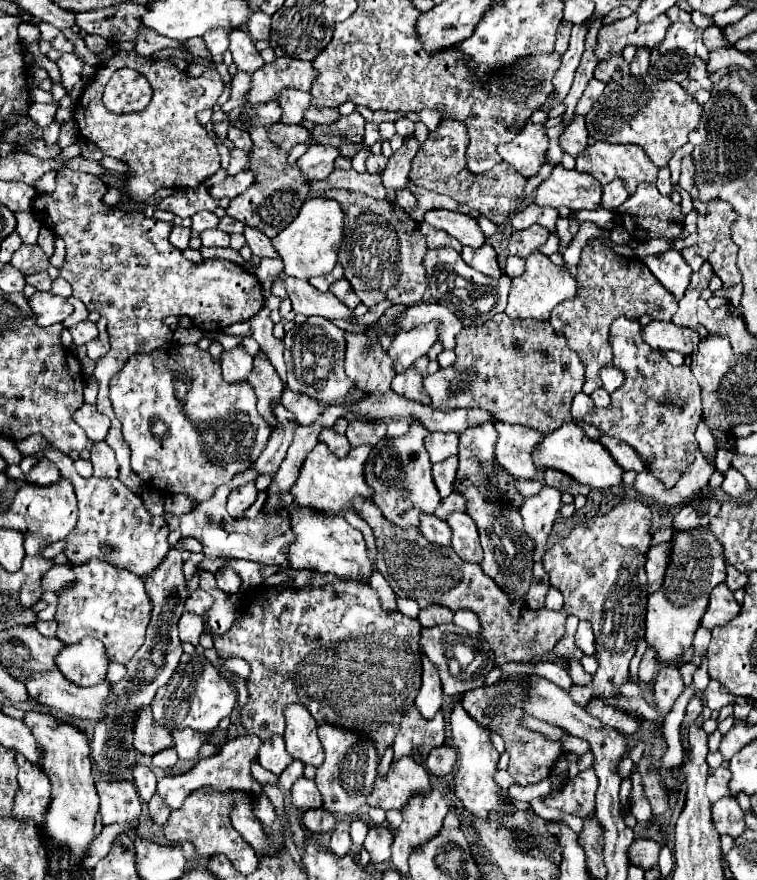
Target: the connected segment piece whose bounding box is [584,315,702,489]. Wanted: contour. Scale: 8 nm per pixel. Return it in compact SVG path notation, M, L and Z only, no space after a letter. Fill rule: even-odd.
M620 315L610 329L610 345L614 355L612 363L624 371L626 381L612 393L610 407L594 409L596 413L588 413L584 421L636 449L646 463L646 469L660 479L666 489L672 489L698 449L694 439L694 429L702 419L698 381L696 377L676 377L676 367L666 361L664 353L644 347L638 319Z

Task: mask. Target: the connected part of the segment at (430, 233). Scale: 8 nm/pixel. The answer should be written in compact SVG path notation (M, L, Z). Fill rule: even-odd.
M422 223L420 229L422 229L422 235L426 237L430 249L436 249L436 247L452 247L452 249L456 249L456 251L462 249L462 245L460 245L454 237L450 237L450 235L444 233L444 231L432 229L428 223Z

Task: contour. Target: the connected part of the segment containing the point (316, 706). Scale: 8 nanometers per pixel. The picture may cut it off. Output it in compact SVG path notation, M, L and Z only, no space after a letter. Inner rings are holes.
M332 581L322 587L302 589L260 585L244 593L240 621L224 635L212 635L212 639L220 659L240 657L250 665L250 677L246 681L248 703L240 709L240 723L248 735L268 741L268 737L284 733L284 707L290 703L306 705L318 725L348 725L348 713L352 713L352 725L360 725L364 731L368 731L368 713L372 713L372 725L396 725L412 707L414 697L420 691L420 629L416 619L410 619L400 611L386 613L370 585Z

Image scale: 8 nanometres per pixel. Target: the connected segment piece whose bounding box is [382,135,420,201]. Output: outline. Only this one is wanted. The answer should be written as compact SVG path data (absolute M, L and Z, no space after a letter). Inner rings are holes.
M410 135L404 145L388 159L388 165L384 169L382 175L382 183L388 189L388 199L396 201L396 189L406 187L408 183L408 171L410 171L410 163L414 159L414 155L418 153L420 143L414 135Z

